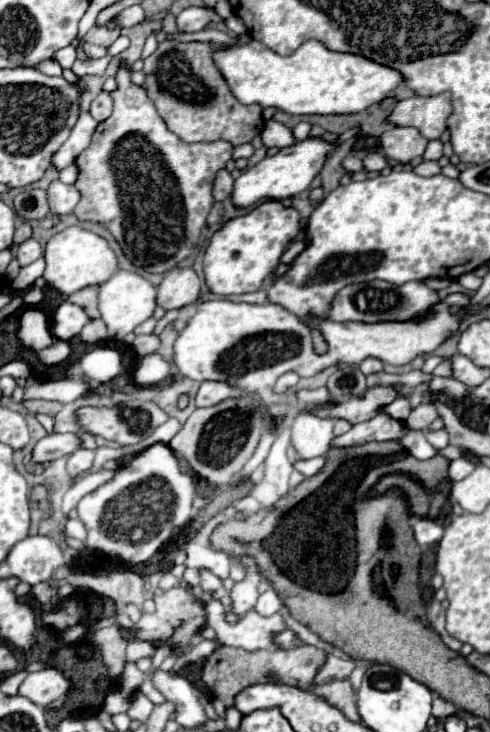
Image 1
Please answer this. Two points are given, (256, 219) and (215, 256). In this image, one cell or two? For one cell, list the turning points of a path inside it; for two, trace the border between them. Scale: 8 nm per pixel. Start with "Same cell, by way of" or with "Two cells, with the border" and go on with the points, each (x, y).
Same cell, by way of (215, 250)

